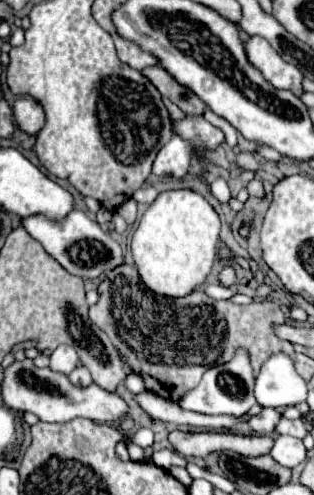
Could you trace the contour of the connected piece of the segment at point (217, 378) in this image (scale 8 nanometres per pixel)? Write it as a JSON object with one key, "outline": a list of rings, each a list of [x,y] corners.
{"outline":[[[239,349],[237,355],[233,357],[233,361],[207,369],[203,379],[201,379],[201,383],[195,389],[191,389],[179,401],[179,407],[183,407],[187,411],[207,413],[207,415],[221,415],[221,413],[225,413],[225,415],[241,417],[257,403],[257,399],[253,397],[253,385],[255,385],[255,377],[251,373],[249,357],[247,357],[247,353],[243,349]]]}

